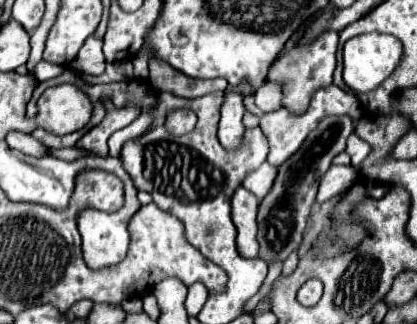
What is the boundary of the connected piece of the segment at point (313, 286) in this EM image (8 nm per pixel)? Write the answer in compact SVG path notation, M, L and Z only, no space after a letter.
M309 279L299 291L297 291L297 301L305 307L315 305L323 295L323 283L319 279Z

